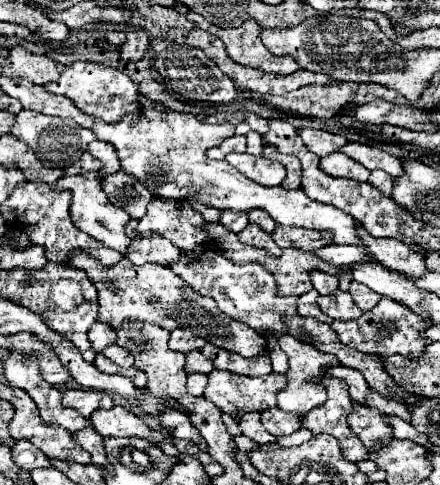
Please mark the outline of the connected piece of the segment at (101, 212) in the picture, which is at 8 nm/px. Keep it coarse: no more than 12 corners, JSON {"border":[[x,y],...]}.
{"border":[[96,171],[64,175],[52,189],[72,193],[72,221],[126,253],[130,221],[100,187]]}

